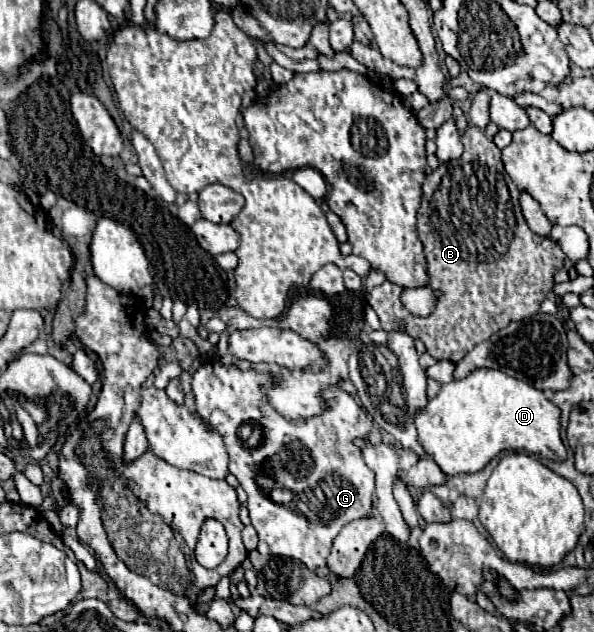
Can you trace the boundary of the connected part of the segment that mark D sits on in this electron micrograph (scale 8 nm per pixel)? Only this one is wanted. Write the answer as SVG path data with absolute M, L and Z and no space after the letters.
M477 369L463 379L441 385L435 397L413 415L417 437L425 453L445 475L481 471L505 449L527 451L553 461L563 461L567 451L559 435L559 409L525 381L495 369Z

